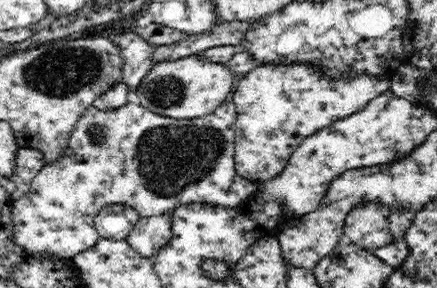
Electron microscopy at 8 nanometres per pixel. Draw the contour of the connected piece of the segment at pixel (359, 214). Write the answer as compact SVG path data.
M380 205L356 207L346 218L344 239L366 250L380 249L395 242L390 230L390 211Z

